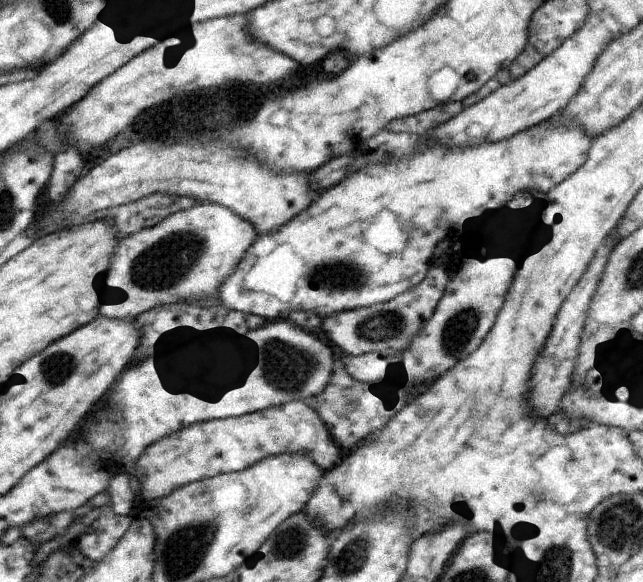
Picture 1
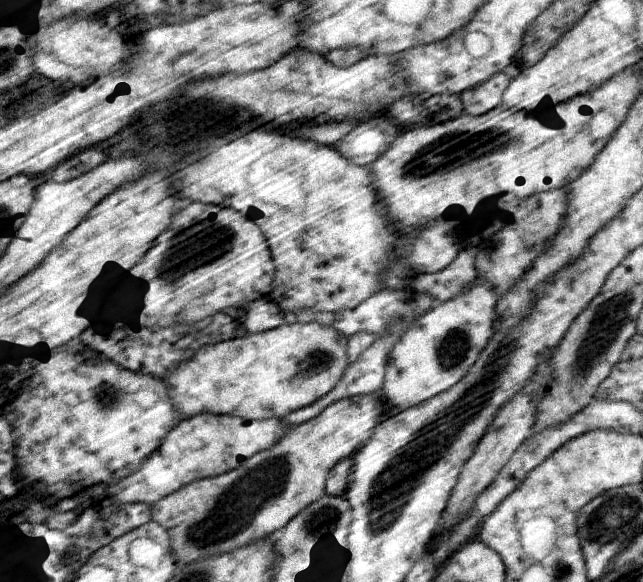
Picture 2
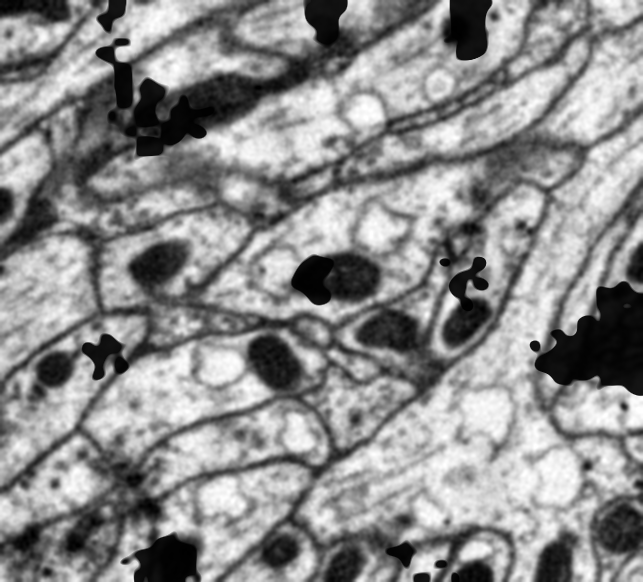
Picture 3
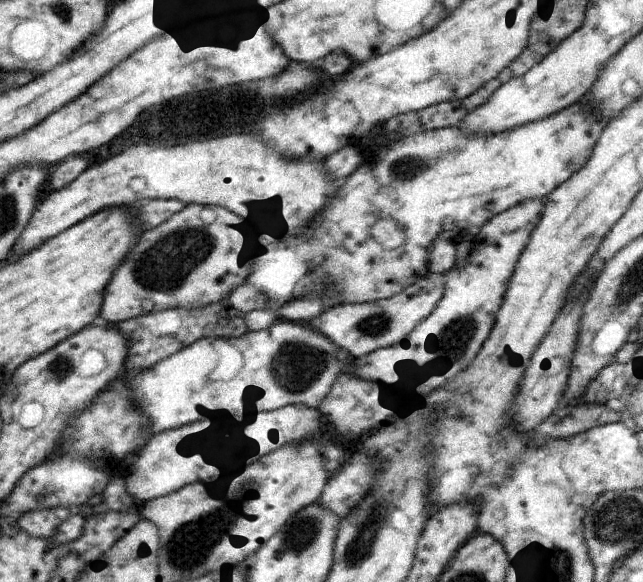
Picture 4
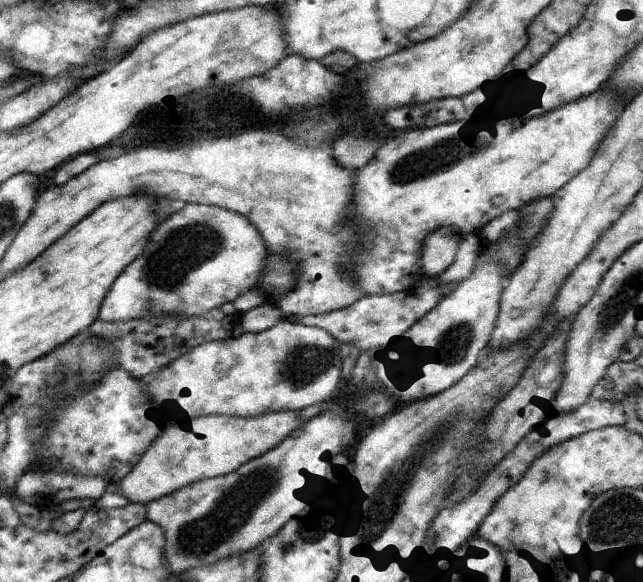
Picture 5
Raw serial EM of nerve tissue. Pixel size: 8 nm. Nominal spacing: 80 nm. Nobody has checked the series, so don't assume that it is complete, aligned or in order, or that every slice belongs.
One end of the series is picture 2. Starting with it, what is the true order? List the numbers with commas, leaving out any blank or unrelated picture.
2, 5, 4, 1, 3

